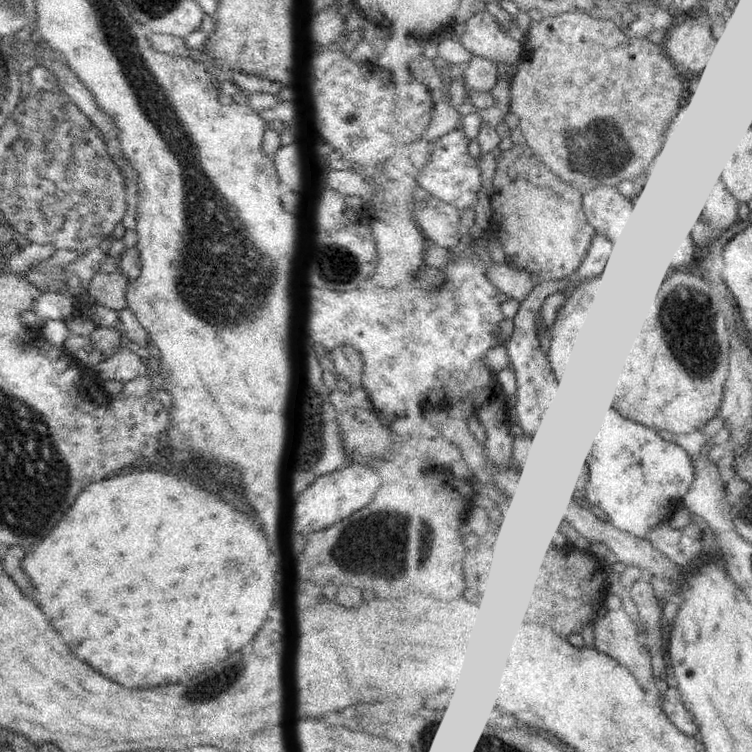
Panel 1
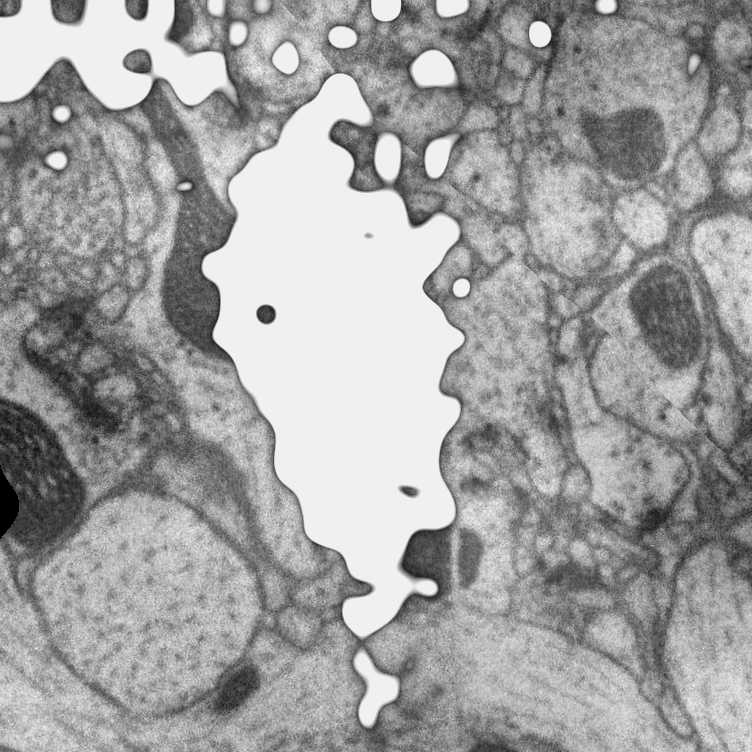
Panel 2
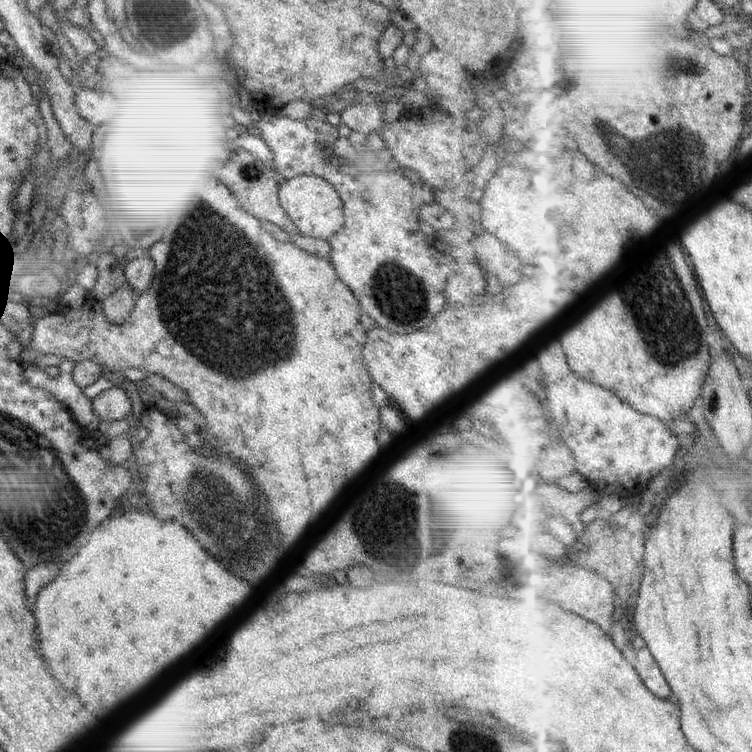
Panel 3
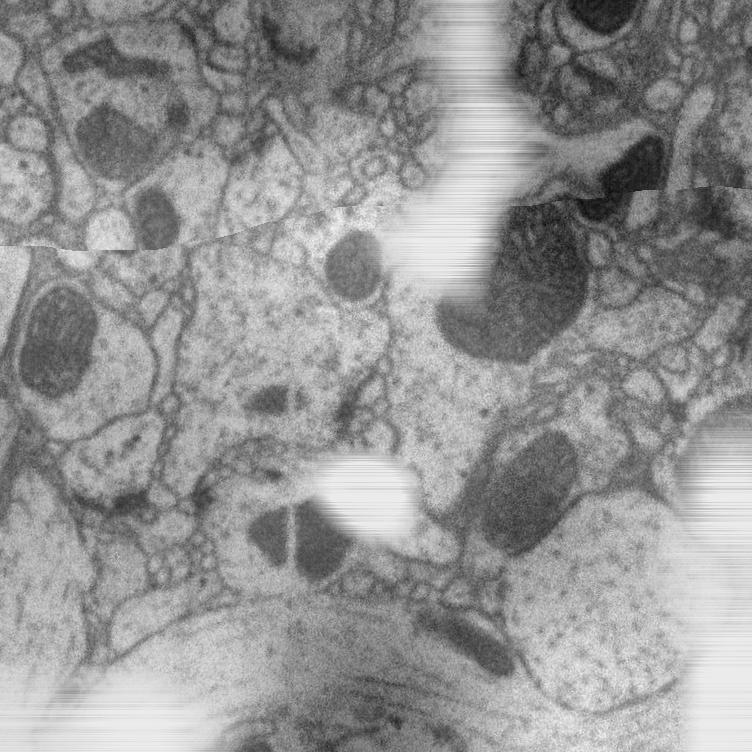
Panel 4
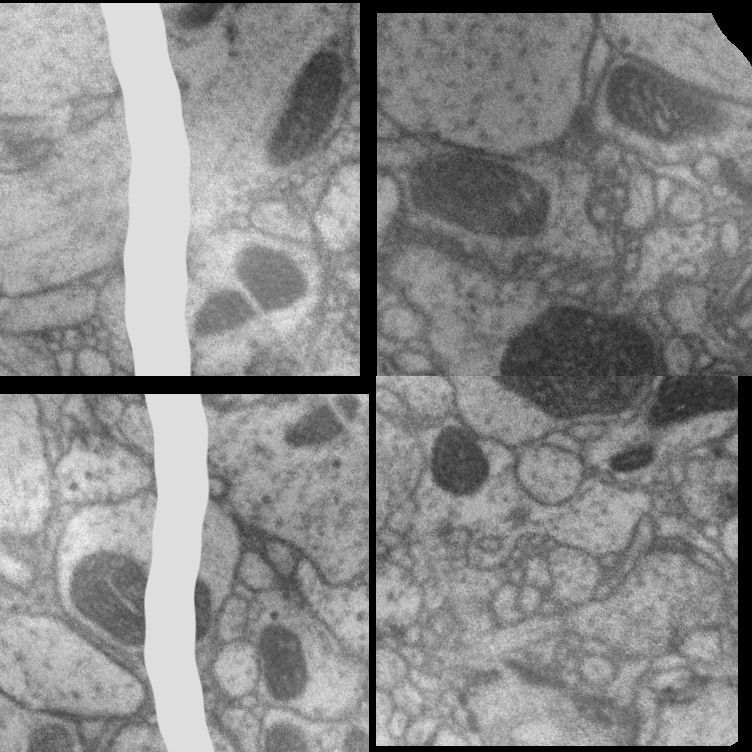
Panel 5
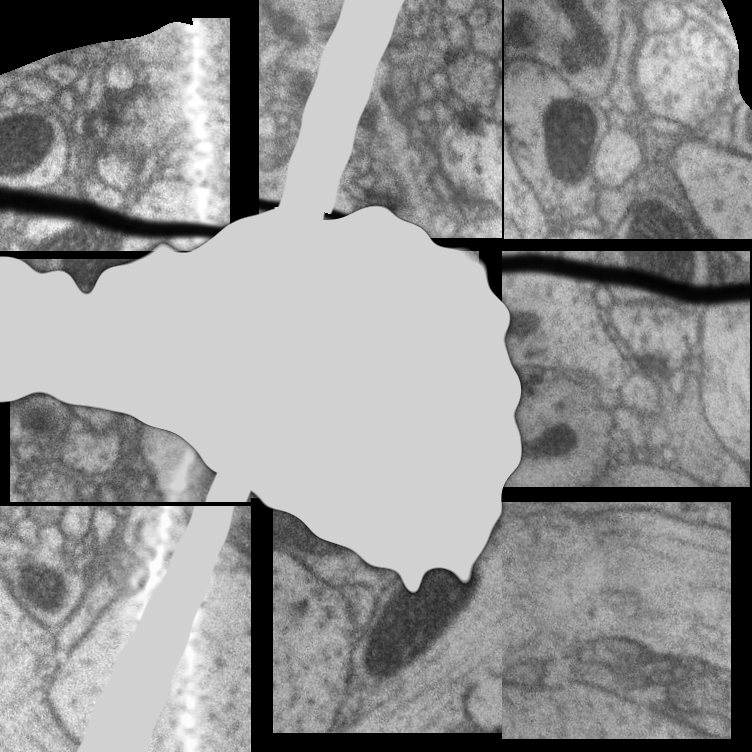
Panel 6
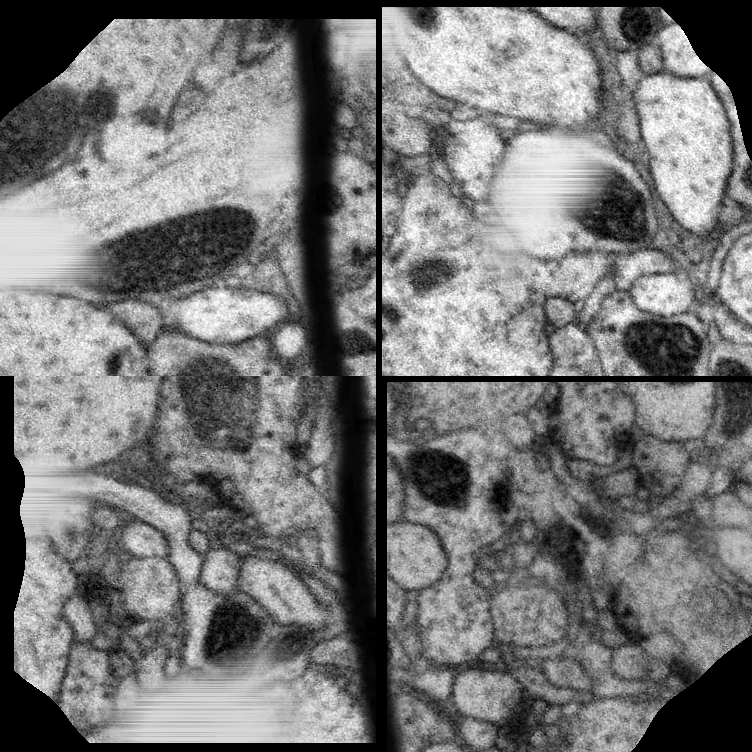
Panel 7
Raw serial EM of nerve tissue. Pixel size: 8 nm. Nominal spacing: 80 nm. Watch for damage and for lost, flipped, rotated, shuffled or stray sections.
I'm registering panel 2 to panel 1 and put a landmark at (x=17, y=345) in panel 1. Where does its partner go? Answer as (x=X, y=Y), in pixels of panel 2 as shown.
(x=22, y=361)

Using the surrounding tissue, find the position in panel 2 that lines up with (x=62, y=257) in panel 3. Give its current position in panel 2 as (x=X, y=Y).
(x=65, y=251)

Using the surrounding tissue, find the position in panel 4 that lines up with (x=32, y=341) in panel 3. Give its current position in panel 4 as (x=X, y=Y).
(x=713, y=323)

